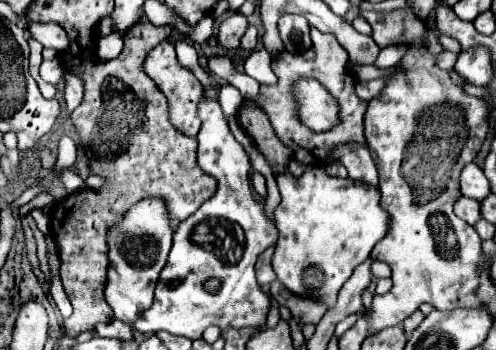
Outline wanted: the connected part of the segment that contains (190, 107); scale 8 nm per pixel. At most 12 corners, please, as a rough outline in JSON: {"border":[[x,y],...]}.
{"border":[[172,43],[150,51],[144,71],[168,99],[180,133],[200,129],[200,81],[180,65]]}

